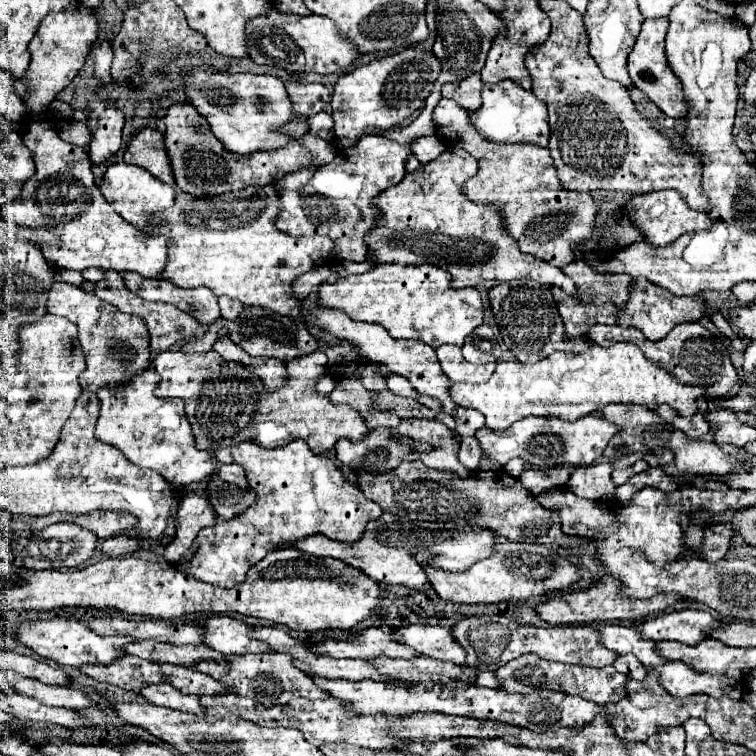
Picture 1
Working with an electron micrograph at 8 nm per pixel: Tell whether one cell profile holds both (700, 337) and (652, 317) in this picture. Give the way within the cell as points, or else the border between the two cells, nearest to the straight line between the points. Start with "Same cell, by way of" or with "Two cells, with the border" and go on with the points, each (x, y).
Two cells, with the border (617, 324), (619, 327), (639, 329), (649, 341), (655, 342), (662, 341), (677, 325), (699, 322)

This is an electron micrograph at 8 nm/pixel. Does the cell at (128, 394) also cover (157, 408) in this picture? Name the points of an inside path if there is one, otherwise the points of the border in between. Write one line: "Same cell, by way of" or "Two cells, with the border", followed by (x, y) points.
Same cell, by way of (143, 400)

